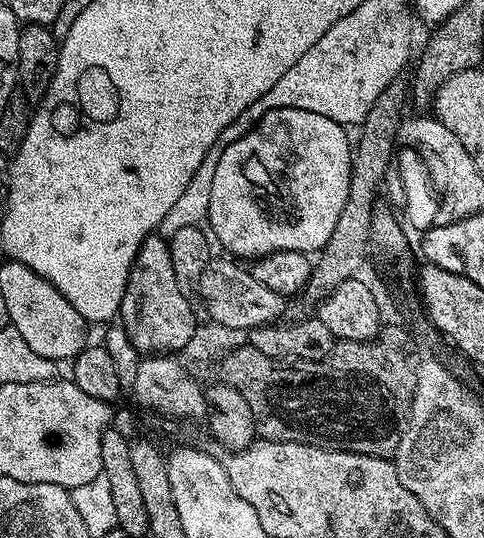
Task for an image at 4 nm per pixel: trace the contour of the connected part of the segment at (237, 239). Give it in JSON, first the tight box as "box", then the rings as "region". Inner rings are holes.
{"box":[209,110,349,258],"region":[[[294,110],[266,112],[259,119],[258,125],[252,128],[250,132],[247,132],[241,138],[237,138],[234,144],[226,145],[223,151],[227,152],[220,151],[218,153],[217,170],[213,170],[213,198],[211,199],[211,215],[209,217],[209,225],[211,224],[211,228],[209,227],[210,235],[216,241],[219,239],[232,253],[227,252],[235,258],[241,258],[239,256],[258,258],[285,248],[296,250],[322,249],[324,241],[330,238],[330,232],[337,224],[339,211],[345,206],[345,198],[347,197],[347,177],[349,175],[349,140],[347,144],[347,132],[348,129],[340,126],[337,122],[323,120],[321,114],[296,112]]]}

